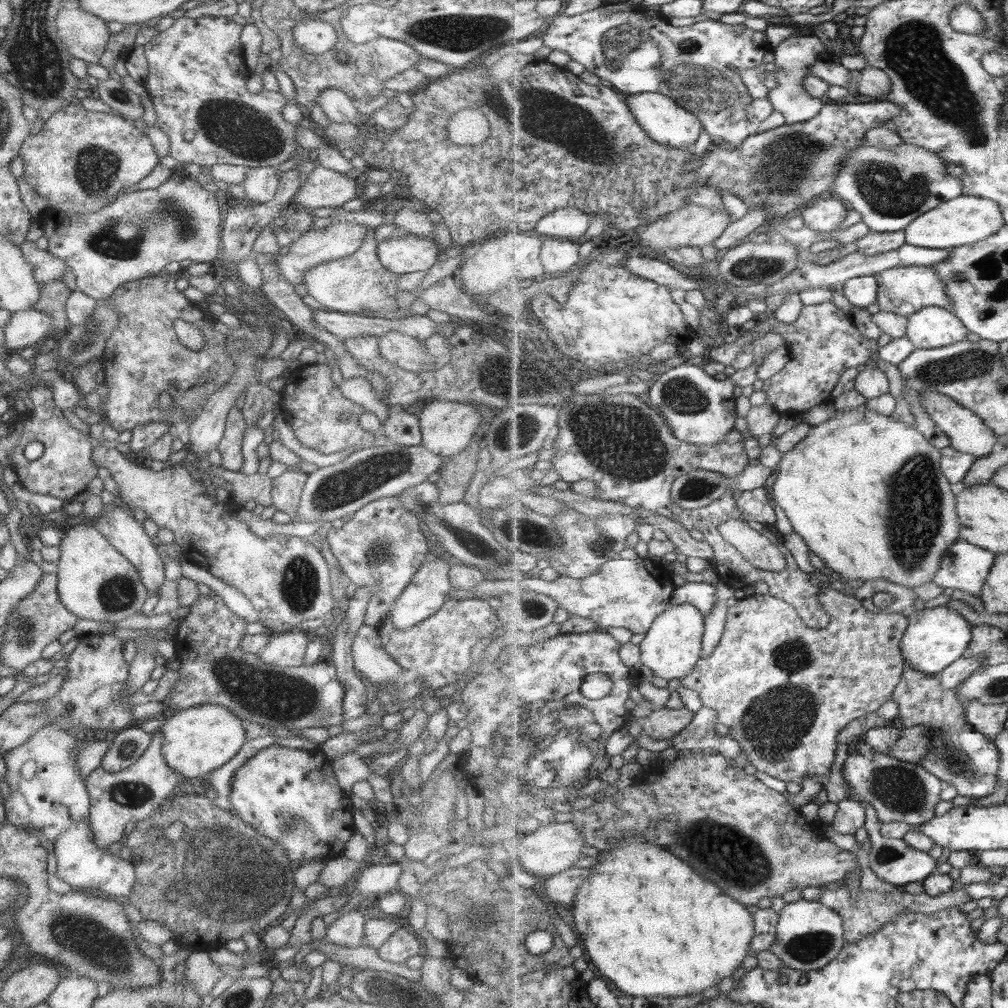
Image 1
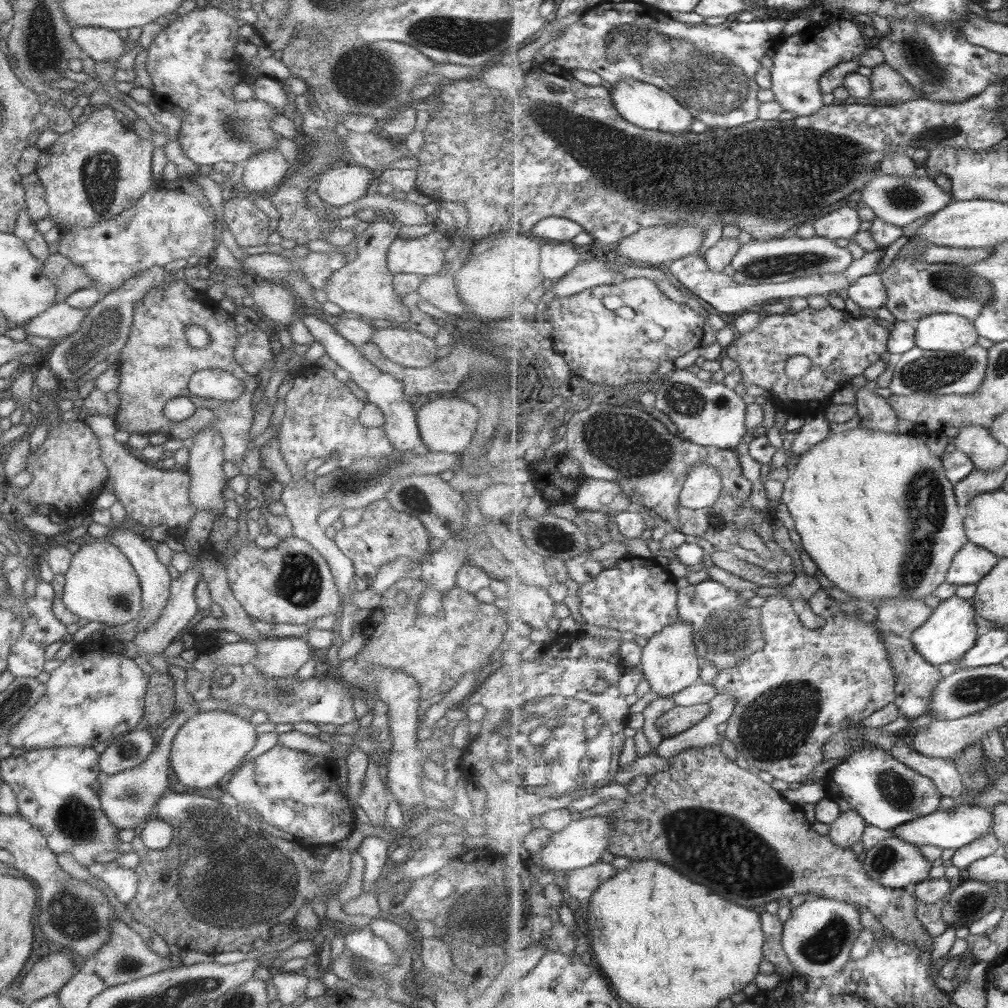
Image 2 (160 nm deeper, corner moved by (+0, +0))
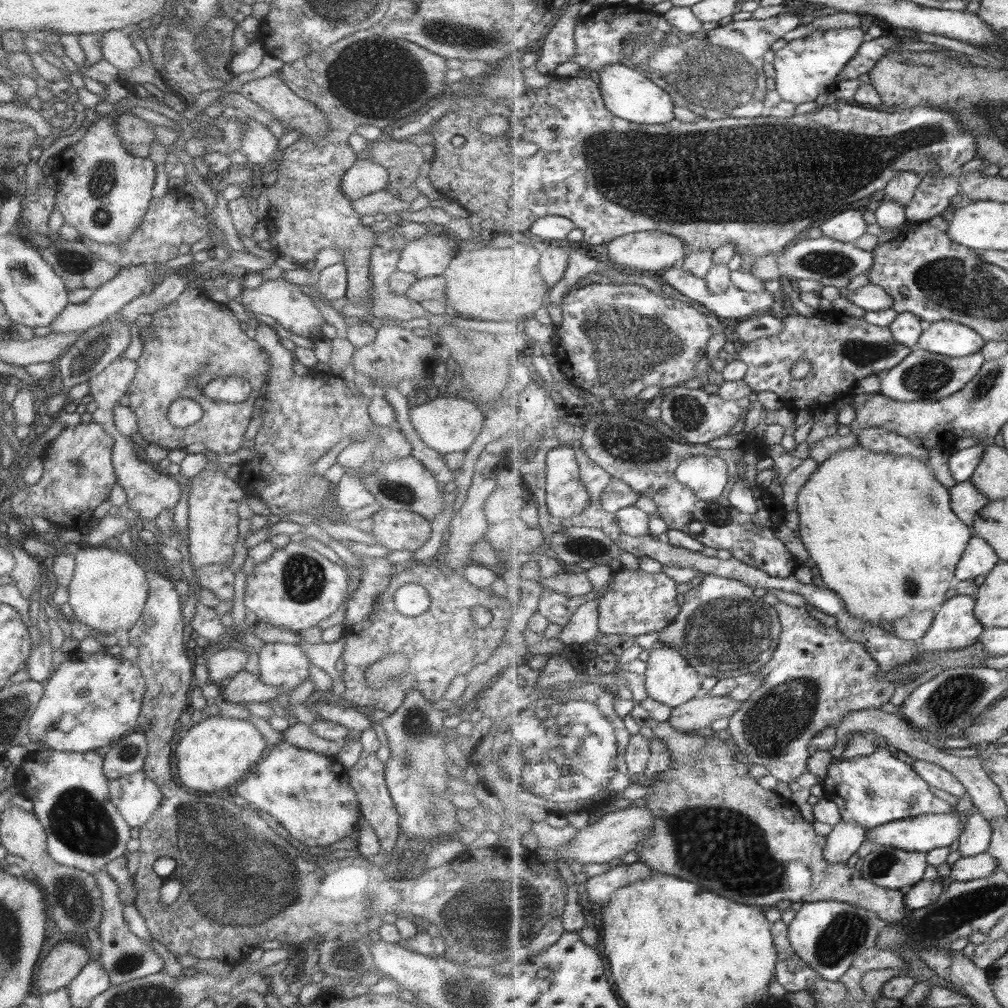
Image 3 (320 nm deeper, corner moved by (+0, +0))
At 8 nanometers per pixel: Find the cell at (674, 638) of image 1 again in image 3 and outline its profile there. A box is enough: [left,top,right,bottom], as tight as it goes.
[644,644,703,709]

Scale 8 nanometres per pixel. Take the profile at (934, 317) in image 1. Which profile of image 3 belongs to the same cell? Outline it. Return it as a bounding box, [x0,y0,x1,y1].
[918,320,985,358]

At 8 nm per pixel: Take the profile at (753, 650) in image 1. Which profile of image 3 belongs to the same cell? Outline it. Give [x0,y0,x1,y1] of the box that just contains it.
[729,602,897,783]

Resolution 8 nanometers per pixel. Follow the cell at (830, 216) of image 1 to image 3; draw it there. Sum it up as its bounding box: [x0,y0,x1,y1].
[819,209,867,242]

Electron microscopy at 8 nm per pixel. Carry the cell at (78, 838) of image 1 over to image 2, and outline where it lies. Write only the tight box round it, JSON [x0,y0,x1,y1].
[83,858,137,904]

